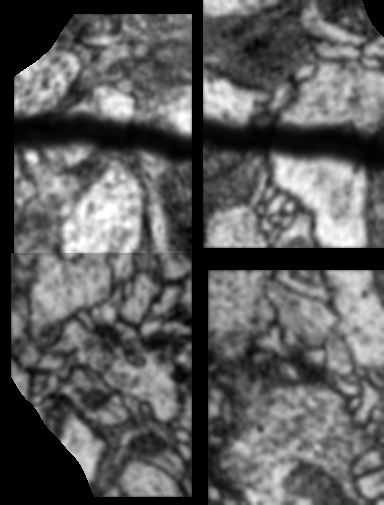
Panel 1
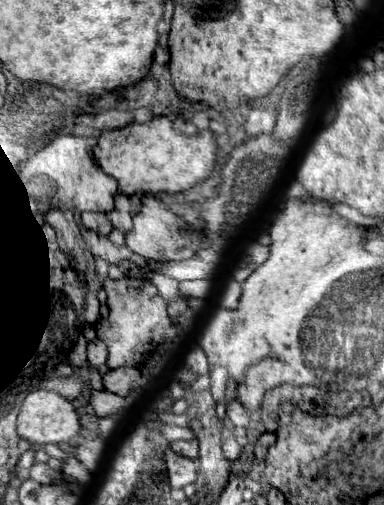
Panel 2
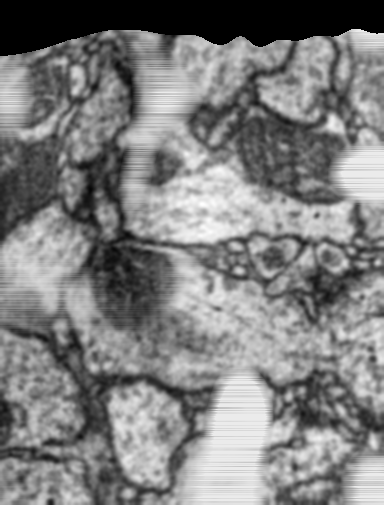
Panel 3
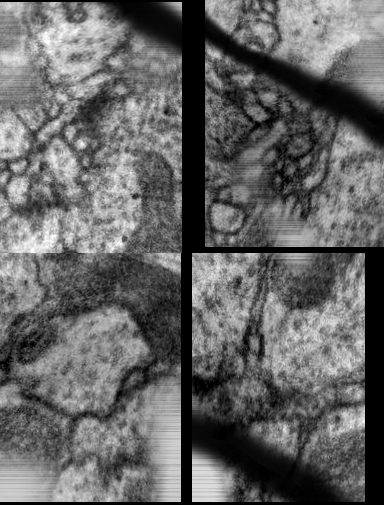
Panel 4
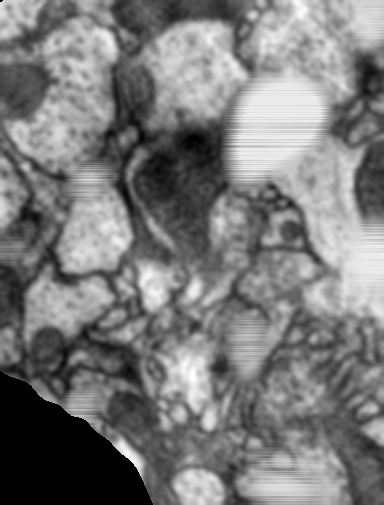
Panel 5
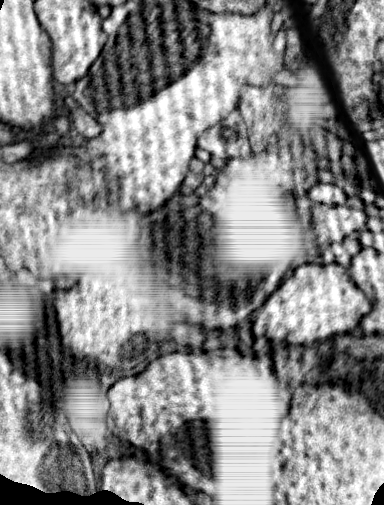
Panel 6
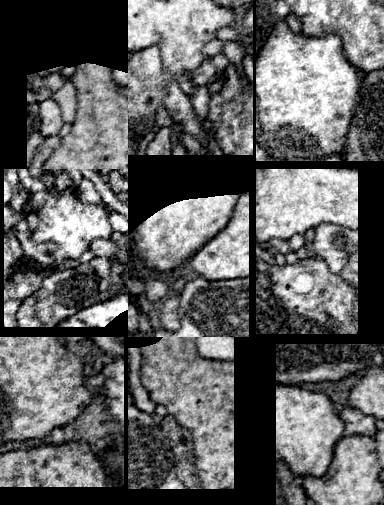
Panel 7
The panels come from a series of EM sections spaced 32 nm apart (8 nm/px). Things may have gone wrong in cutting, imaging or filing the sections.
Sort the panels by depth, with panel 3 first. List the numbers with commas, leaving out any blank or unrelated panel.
3, 1, 4, 6, 7, 5, 2

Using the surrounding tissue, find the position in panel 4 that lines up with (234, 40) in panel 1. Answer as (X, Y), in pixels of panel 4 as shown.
(166, 293)

